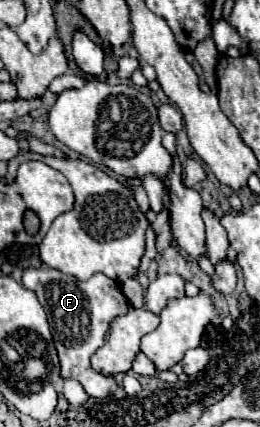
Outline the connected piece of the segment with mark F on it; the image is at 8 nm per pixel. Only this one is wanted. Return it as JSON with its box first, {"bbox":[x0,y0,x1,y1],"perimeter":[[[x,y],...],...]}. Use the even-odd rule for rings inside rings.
{"bbox":[23,266,129,398],"perimeter":[[[41,266],[41,268],[27,268],[23,272],[23,286],[33,290],[45,308],[51,326],[57,330],[53,332],[55,348],[59,352],[61,362],[61,376],[75,378],[81,382],[85,392],[93,398],[107,396],[117,388],[113,376],[101,376],[99,372],[91,370],[89,358],[101,348],[103,336],[109,328],[109,322],[129,310],[127,298],[121,294],[121,286],[107,278],[105,274],[93,274],[89,280],[81,282],[75,276],[63,274],[59,270]]]}

